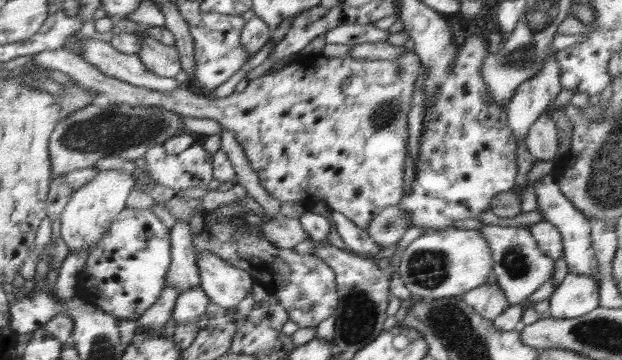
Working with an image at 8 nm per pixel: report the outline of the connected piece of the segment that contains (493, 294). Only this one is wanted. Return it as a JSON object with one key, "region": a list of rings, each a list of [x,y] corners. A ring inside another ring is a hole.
{"region":[[[482,285],[469,290],[464,294],[463,301],[471,306],[476,314],[491,321],[510,305],[499,285]]]}

